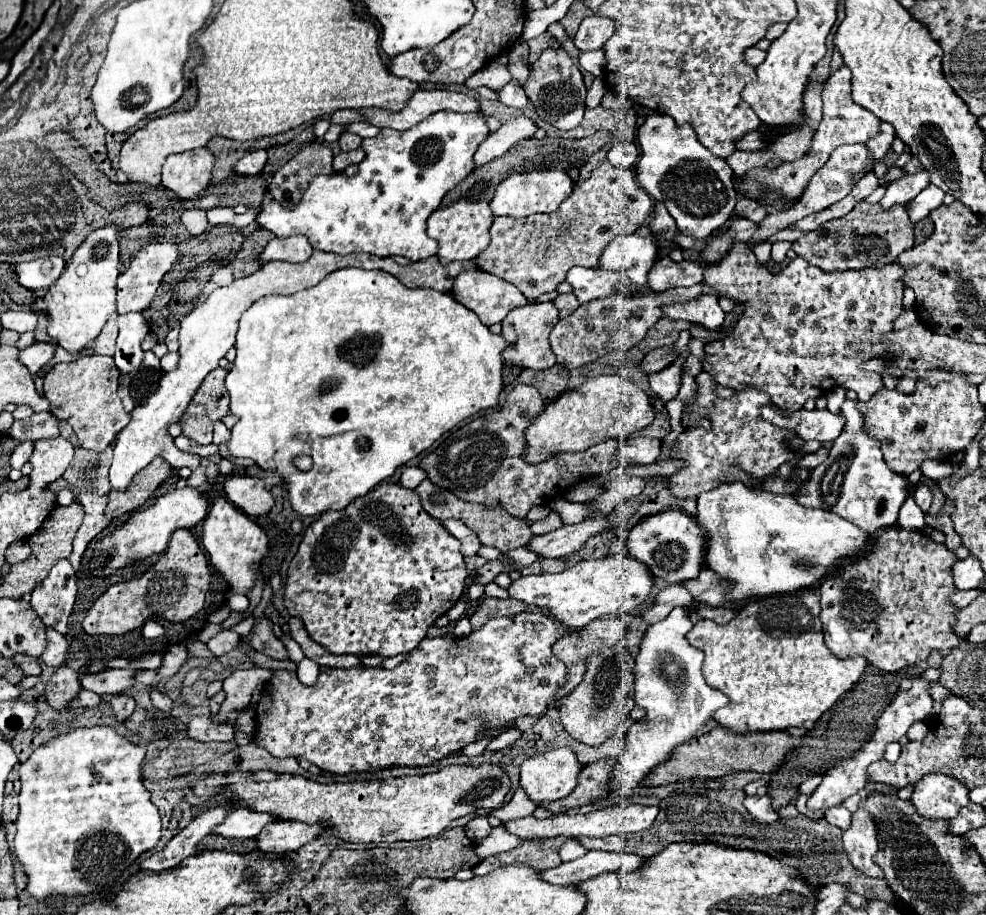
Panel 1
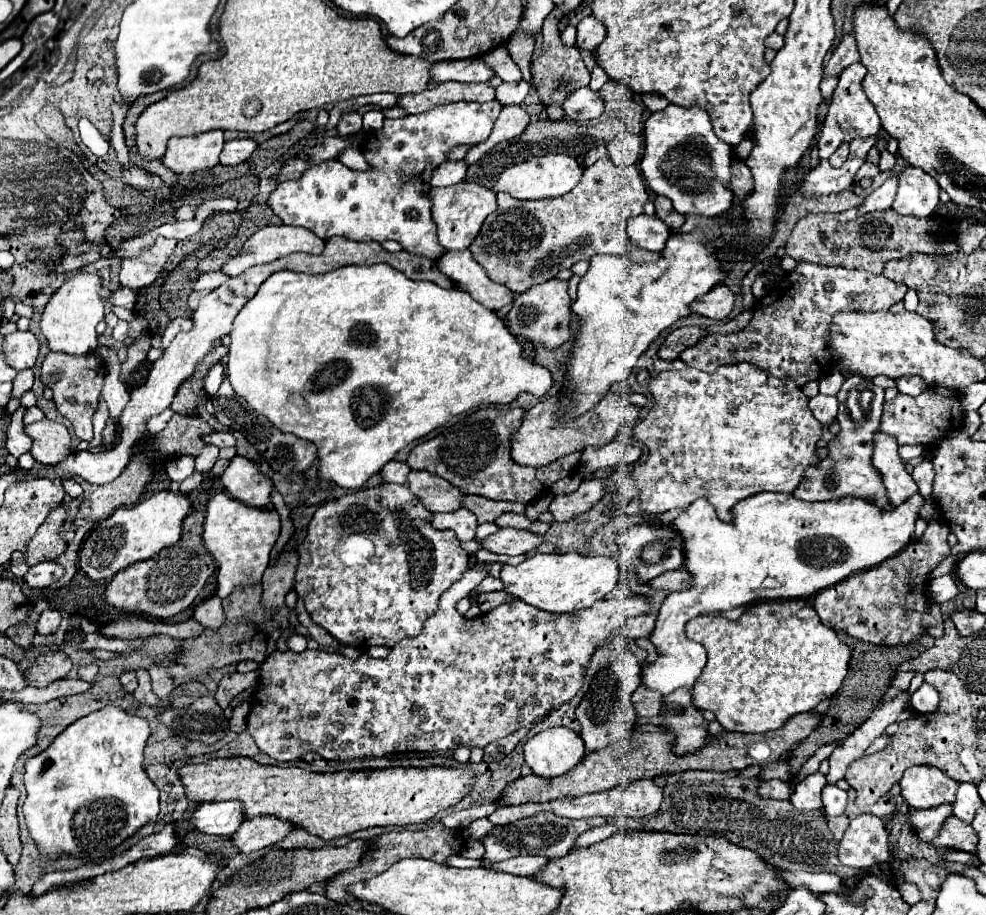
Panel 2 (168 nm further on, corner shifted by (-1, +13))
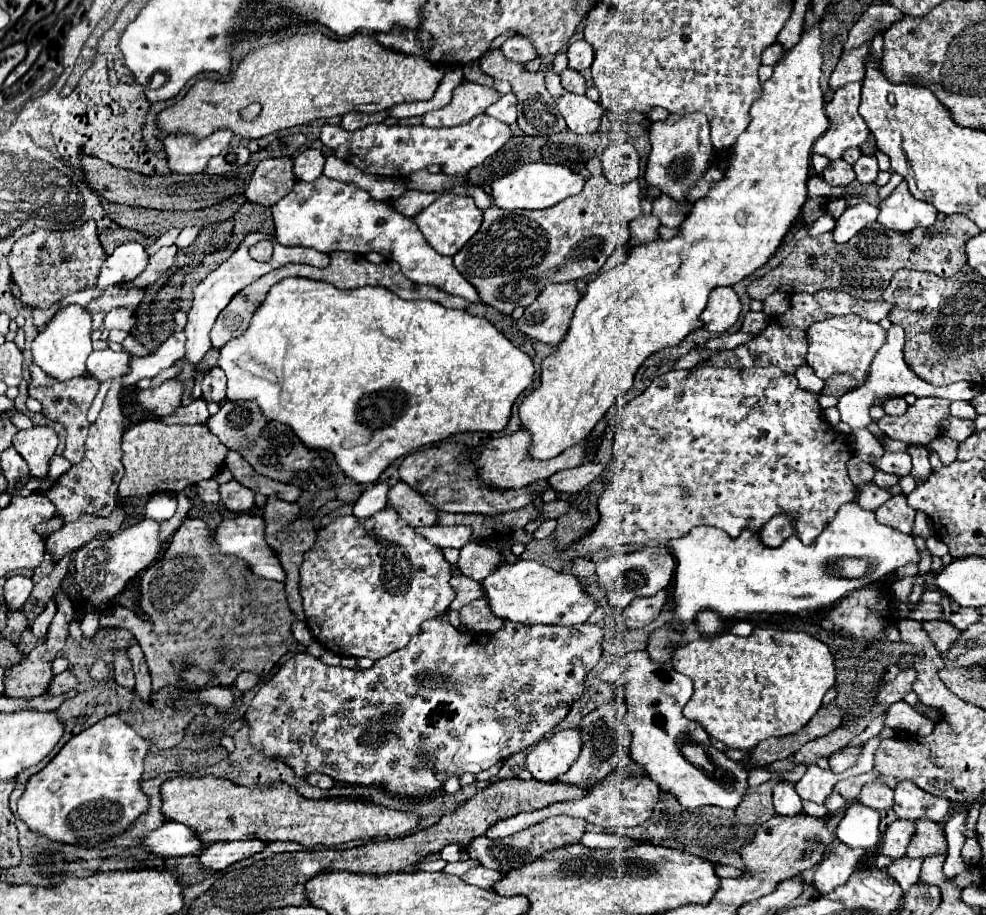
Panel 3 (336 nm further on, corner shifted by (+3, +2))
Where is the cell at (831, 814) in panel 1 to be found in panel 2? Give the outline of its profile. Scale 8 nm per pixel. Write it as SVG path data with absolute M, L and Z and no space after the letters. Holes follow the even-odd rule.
M826 785L822 791L822 801L824 801L826 815L842 815L848 795L846 795L846 791L838 789L836 785Z

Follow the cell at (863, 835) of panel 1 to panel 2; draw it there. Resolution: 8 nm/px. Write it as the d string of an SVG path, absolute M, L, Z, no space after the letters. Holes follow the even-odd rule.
M868 813L856 817L838 843L838 859L842 865L856 869L868 869L878 863L892 863L896 869L884 821Z

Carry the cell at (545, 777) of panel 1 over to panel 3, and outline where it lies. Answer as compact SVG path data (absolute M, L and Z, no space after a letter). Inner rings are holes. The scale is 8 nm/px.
M562 730L540 740L526 756L526 768L534 780L554 782L580 756L580 730Z

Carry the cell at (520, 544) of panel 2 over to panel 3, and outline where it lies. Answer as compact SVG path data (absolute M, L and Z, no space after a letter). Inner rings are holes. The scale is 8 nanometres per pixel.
M468 542L460 550L458 570L464 576L470 576L474 580L482 580L484 576L490 576L502 562L504 562L504 556L500 550L490 548L490 546L482 546L476 542Z

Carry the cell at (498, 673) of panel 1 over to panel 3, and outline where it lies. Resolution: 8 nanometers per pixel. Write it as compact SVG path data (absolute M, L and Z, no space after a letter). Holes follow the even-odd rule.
M440 616L434 620L428 620L422 624L422 632L418 636L412 636L412 642L408 642L406 648L400 648L386 658L380 658L374 662L372 668L360 670L360 668L342 668L342 666L326 666L318 658L314 658L308 652L294 654L286 664L280 666L280 670L274 674L272 680L268 680L254 700L250 702L246 710L246 720L250 726L250 742L254 750L260 750L266 758L282 760L286 766L292 768L296 776L306 776L310 772L320 772L328 774L336 782L346 782L346 784L362 784L362 786L384 786L388 792L394 792L396 796L428 796L444 786L444 782L452 774L464 774L472 772L478 774L490 766L494 766L500 760L506 760L508 756L540 742L544 734L552 732L556 724L560 724L566 714L570 712L570 706L582 698L586 690L586 676L588 672L598 664L602 658L602 639L604 628L597 624L580 624L580 626L524 626L518 622L510 624L512 630L508 628L508 622L496 636L490 636L490 640L474 642L472 632L460 632L456 630L448 618Z

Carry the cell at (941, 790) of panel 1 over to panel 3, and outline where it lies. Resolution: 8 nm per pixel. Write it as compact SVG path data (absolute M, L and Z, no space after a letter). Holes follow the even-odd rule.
M908 780L900 782L894 788L894 812L898 818L926 818L932 822L940 822L948 814L948 808L950 800L944 800L942 796L932 796L930 792L924 792Z

